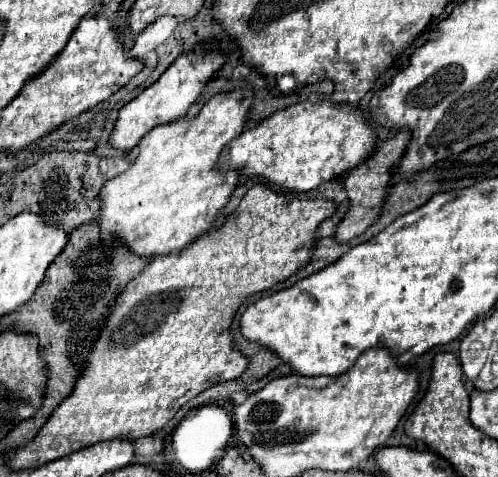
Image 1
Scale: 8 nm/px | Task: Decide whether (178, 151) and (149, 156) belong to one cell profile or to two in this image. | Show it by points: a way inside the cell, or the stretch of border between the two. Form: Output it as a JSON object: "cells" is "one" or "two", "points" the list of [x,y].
{"cells":"one","points":[[163,157]]}

